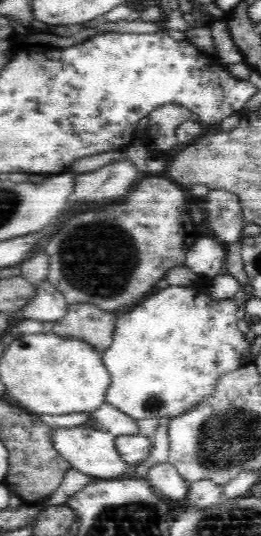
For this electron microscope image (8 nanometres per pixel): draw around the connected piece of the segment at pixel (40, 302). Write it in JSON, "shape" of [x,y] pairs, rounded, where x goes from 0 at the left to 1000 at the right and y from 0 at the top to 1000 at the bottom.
{"shape":[[[169,521],[134,535],[134,550],[80,578],[92,595],[153,597],[176,603],[253,590],[261,562],[192,524]]]}

